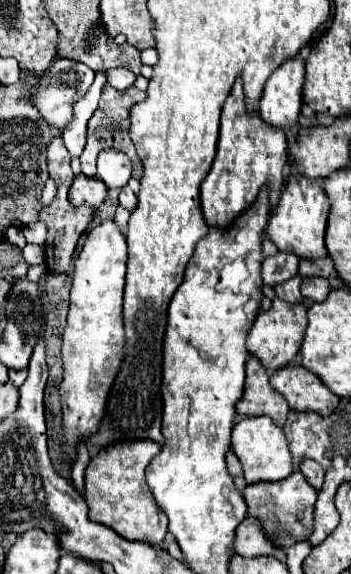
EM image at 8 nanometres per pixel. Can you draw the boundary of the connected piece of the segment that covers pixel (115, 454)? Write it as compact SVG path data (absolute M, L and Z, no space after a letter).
M149 439L115 443L99 451L85 469L85 501L89 519L107 525L129 541L159 545L167 533L167 515L157 507L153 493L145 483L145 467L161 451L161 445Z

